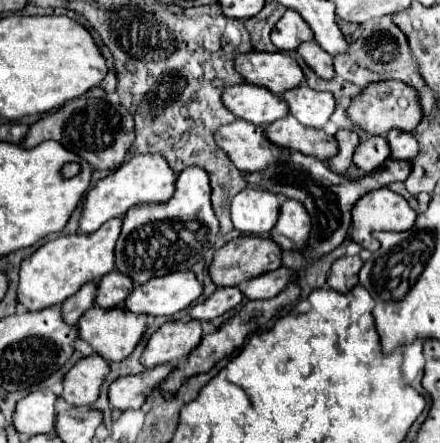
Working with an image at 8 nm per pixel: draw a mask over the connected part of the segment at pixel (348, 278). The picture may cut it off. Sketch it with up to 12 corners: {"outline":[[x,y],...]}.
{"outline":[[342,256],[330,268],[328,286],[348,292],[358,284],[360,256]]}

